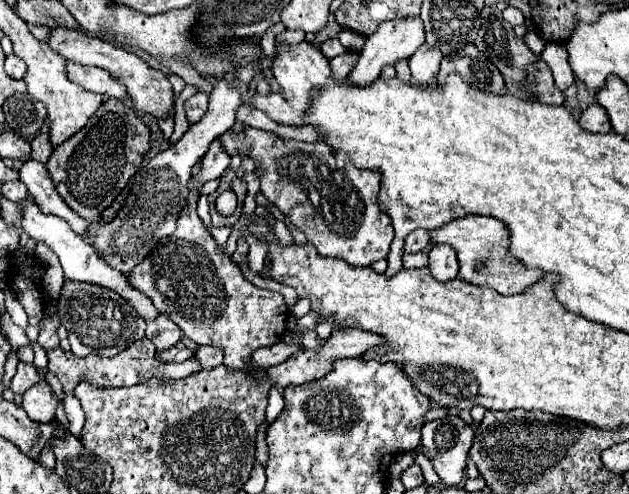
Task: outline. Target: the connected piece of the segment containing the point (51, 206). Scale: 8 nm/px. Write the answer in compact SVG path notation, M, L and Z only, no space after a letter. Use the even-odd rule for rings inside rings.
M27 160L25 166L19 168L19 178L25 182L29 196L35 200L35 204L41 208L41 212L45 214L53 214L63 218L71 230L75 230L77 234L85 234L87 232L87 220L79 218L65 202L63 198L57 194L49 172L45 172L45 164L37 162L37 160Z

